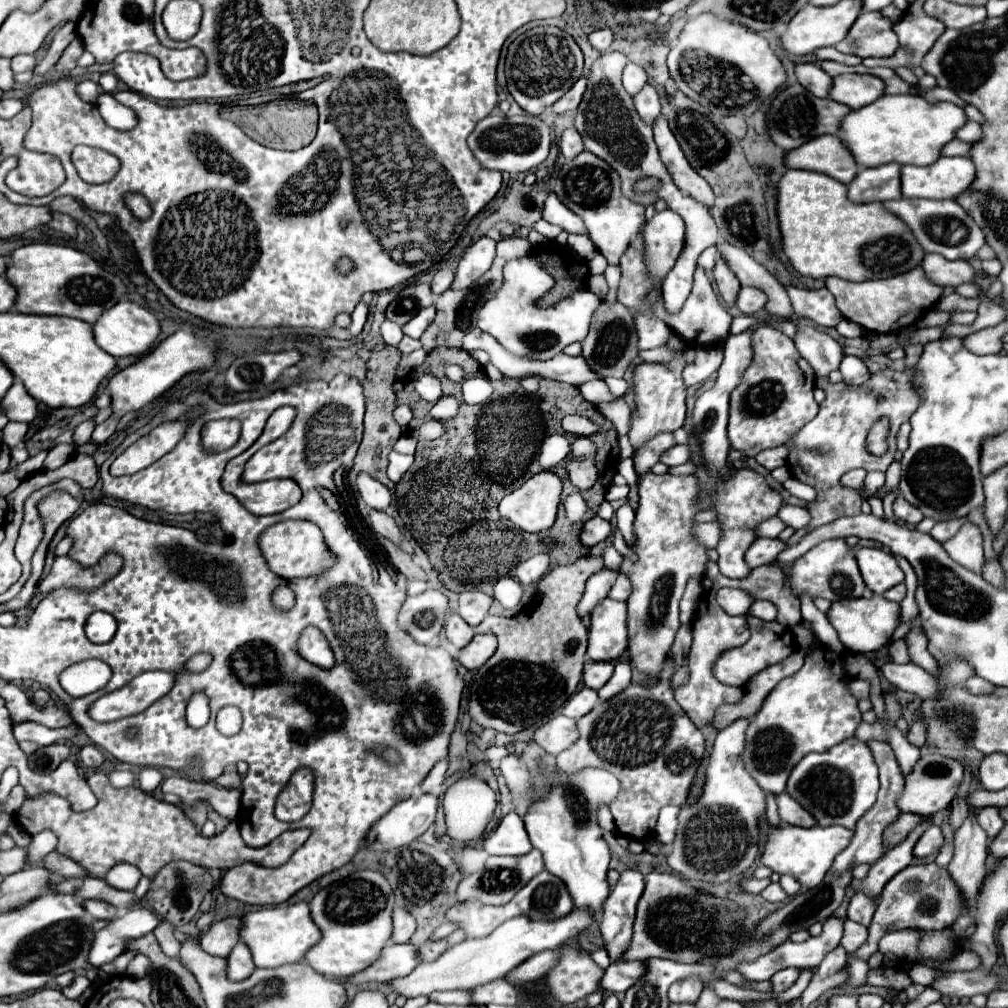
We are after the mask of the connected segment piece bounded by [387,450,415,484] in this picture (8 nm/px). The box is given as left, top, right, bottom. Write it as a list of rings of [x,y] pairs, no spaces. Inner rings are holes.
[[[391,450],[391,454],[389,454],[389,468],[387,468],[389,480],[397,484],[401,480],[401,476],[411,468],[413,460],[415,460],[413,456],[405,456],[405,454],[399,454],[399,452]]]

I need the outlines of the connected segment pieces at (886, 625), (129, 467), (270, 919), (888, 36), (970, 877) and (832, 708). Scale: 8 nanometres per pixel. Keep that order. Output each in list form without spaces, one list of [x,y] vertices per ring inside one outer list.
[[[877,594],[871,600],[847,598],[847,600],[833,602],[831,608],[827,610],[827,618],[829,618],[831,626],[837,630],[837,636],[847,650],[859,652],[859,654],[869,654],[873,650],[883,648],[889,642],[889,638],[899,622],[899,604],[883,600]]]
[[[183,420],[159,424],[118,456],[111,466],[112,476],[131,475],[147,468],[176,446],[185,430],[187,422]]]
[[[297,902],[297,904],[281,904],[271,908],[253,910],[241,916],[241,930],[239,930],[241,942],[245,942],[253,954],[253,962],[257,968],[279,968],[285,964],[301,962],[305,952],[319,942],[319,928],[315,928],[309,904]]]
[[[863,12],[837,44],[837,50],[861,58],[889,58],[895,54],[897,46],[893,24],[879,12]]]
[[[973,810],[963,820],[963,824],[955,830],[955,852],[947,870],[955,876],[955,882],[963,892],[967,892],[967,900],[975,900],[981,882],[987,874],[987,834],[979,826]]]
[[[817,648],[805,656],[805,664],[797,674],[783,678],[769,692],[761,710],[749,720],[741,758],[763,792],[779,794],[785,792],[787,778],[803,756],[809,752],[827,752],[851,738],[859,722],[861,712],[857,698],[847,692],[843,658],[827,648]]]

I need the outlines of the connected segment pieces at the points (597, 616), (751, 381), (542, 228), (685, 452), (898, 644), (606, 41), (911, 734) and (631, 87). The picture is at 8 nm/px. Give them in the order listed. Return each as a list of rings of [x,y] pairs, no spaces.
[[[603,600],[603,602],[599,602],[595,608],[593,608],[593,612],[591,612],[591,624],[589,624],[589,648],[587,648],[585,659],[588,664],[585,664],[583,672],[585,672],[585,668],[589,666],[589,664],[593,664],[593,662],[606,662],[607,660],[619,660],[623,654],[625,654],[625,650],[627,650],[627,624],[625,624],[625,614],[627,614],[627,606],[623,604],[623,602],[617,602],[617,600]]]
[[[759,326],[751,336],[753,362],[745,370],[741,384],[731,392],[727,434],[731,446],[753,458],[759,450],[785,444],[793,432],[817,416],[819,404],[813,400],[815,372],[799,356],[793,340],[771,326]]]
[[[539,220],[533,228],[535,228],[539,234],[543,234],[543,236],[547,236],[547,238],[551,238],[551,240],[555,240],[555,238],[561,234],[561,228],[559,228],[559,226],[553,226],[553,224],[545,222],[545,220]]]
[[[677,444],[675,448],[669,448],[667,452],[661,454],[661,462],[667,466],[677,466],[677,464],[685,464],[689,460],[689,448]]]
[[[893,640],[889,644],[889,658],[891,662],[895,664],[901,664],[901,662],[909,662],[909,654],[907,654],[907,646],[905,646],[905,640]]]
[[[603,28],[603,30],[595,30],[593,34],[589,34],[589,40],[591,40],[591,46],[599,52],[605,52],[611,48],[611,42],[613,42],[613,34],[611,30]]]
[[[915,718],[909,732],[907,732],[907,740],[911,744],[915,744],[917,748],[921,748],[925,744],[925,734],[927,734],[927,730],[925,730],[925,724],[923,724],[923,718]]]
[[[627,64],[625,70],[623,70],[623,86],[629,94],[637,94],[643,84],[647,84],[647,76],[645,76],[645,70],[637,64]]]

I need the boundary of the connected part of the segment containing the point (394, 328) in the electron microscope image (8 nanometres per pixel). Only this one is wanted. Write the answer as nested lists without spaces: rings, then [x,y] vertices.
[[[385,320],[381,324],[381,336],[383,336],[385,344],[397,346],[401,342],[401,338],[403,338],[403,332],[401,332],[401,326],[399,324],[391,324],[389,320]]]

